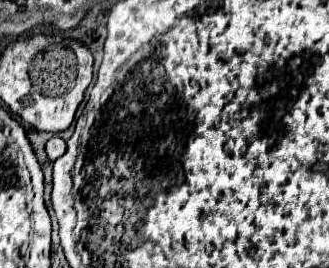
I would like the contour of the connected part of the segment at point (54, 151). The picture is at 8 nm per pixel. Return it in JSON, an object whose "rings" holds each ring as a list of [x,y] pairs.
{"rings":[[[53,136],[49,142],[47,142],[47,156],[51,162],[55,162],[59,156],[65,154],[65,140]]]}

